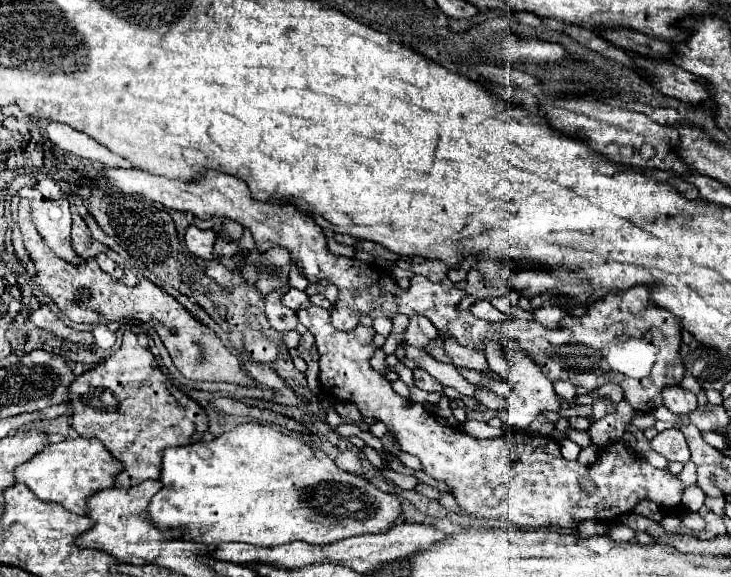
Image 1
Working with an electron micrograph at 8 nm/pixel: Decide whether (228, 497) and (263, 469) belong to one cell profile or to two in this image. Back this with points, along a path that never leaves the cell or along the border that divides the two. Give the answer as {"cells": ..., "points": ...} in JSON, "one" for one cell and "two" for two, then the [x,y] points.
{"cells":"one","points":[[246,487]]}

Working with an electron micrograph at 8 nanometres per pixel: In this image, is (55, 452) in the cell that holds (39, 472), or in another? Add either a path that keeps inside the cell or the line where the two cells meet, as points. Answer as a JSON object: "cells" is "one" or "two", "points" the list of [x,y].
{"cells":"one","points":[[49,463]]}

